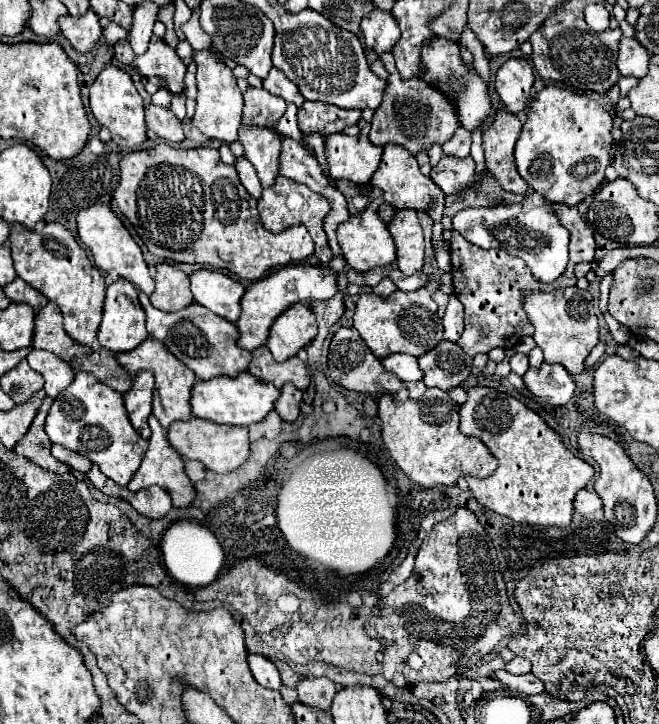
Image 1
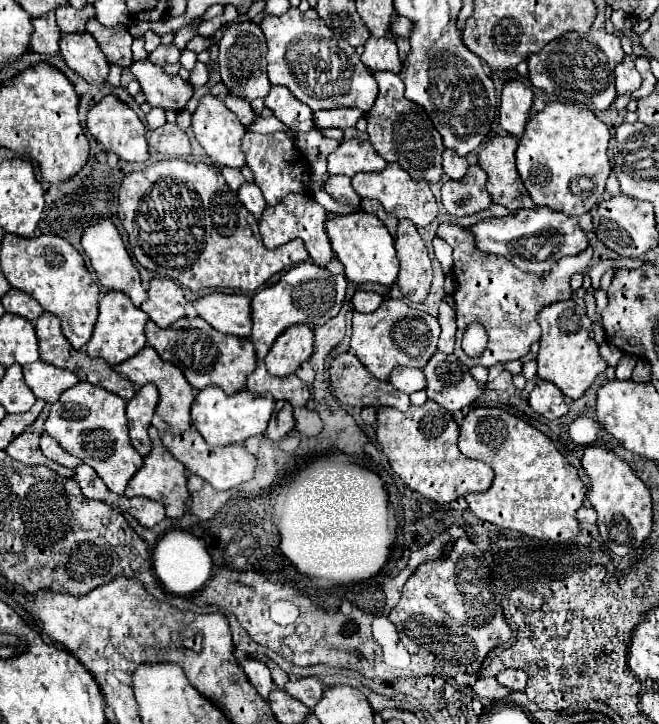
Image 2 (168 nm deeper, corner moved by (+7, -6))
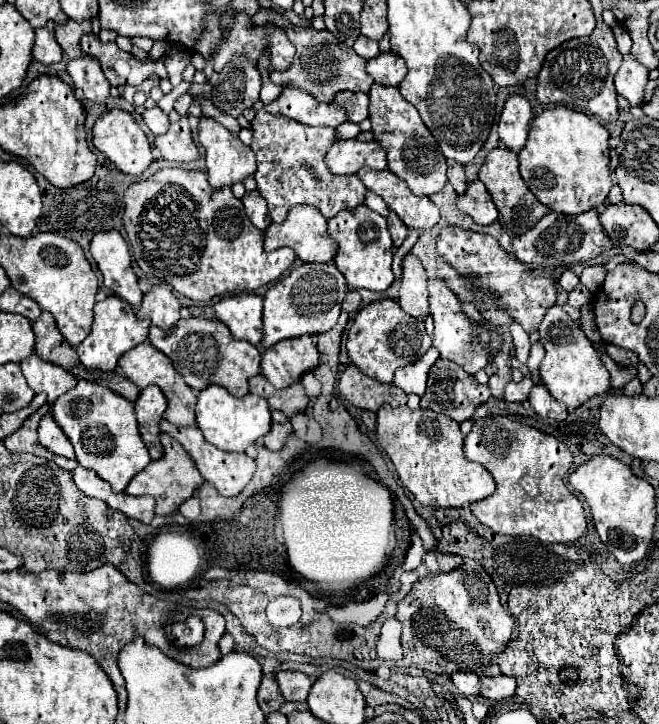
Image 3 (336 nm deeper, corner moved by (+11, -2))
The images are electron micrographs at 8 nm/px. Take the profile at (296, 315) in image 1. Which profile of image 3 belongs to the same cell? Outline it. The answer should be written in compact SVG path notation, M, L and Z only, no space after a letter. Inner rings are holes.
M311 336L283 340L261 354L261 372L279 390L297 382L303 372L319 364L319 352Z

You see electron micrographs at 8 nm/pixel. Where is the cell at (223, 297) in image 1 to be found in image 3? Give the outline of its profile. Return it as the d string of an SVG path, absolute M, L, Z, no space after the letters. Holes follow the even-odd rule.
M253 292L227 296L213 304L215 318L221 320L225 326L229 326L231 334L237 340L247 340L255 346L259 346L263 336L261 312L263 312L263 298Z

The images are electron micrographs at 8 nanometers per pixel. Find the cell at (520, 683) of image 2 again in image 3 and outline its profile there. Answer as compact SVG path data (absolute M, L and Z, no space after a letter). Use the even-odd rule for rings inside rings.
M483 676L481 678L481 696L489 700L503 700L515 696L517 682L511 676Z

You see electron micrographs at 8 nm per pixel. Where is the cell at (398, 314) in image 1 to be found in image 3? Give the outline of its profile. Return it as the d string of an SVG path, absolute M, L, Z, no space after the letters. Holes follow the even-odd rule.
M377 300L363 306L347 332L347 354L353 364L357 364L363 374L379 380L393 382L393 372L399 366L417 362L431 348L431 336L425 330L425 322L405 314L395 300Z

